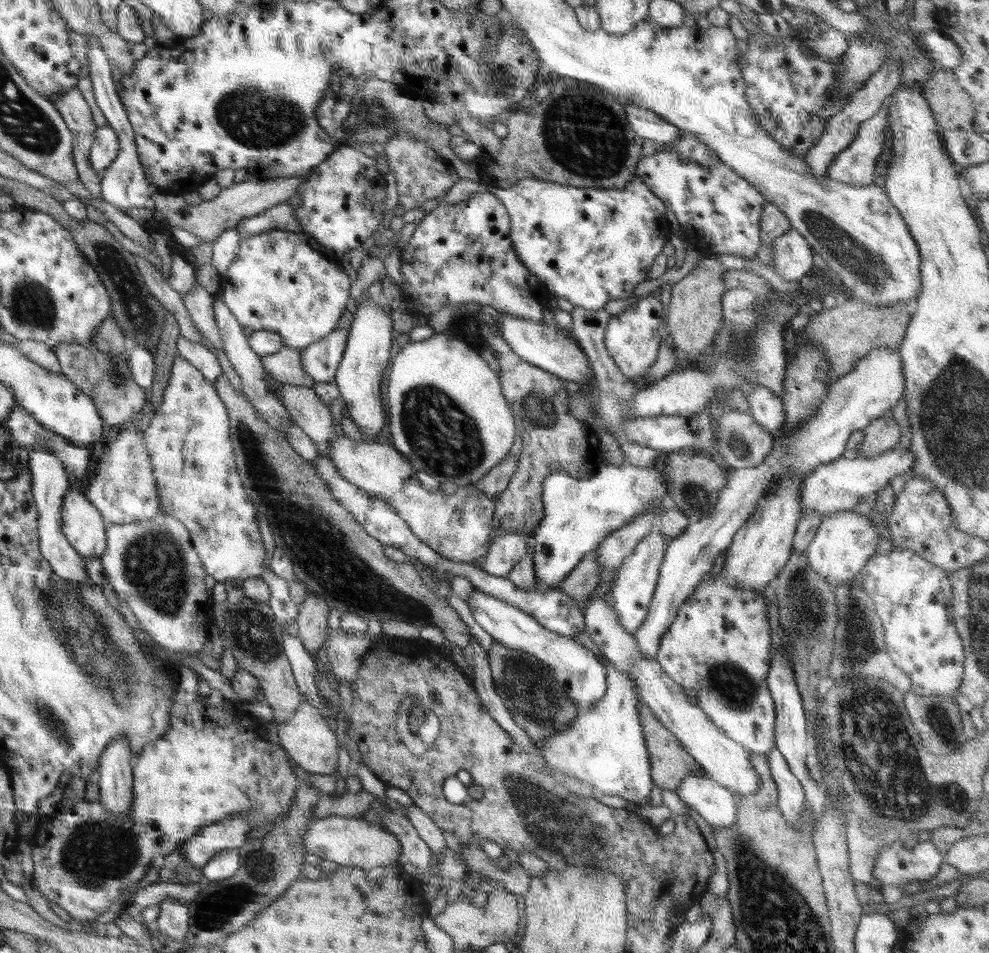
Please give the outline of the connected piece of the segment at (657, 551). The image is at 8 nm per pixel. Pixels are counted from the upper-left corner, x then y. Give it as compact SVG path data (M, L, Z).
M656 526L653 527L650 533L636 545L636 549L631 551L631 555L624 559L622 566L617 569L616 581L606 589L607 595L612 596L612 608L618 614L618 620L620 620L622 628L628 634L635 633L648 615L648 607L656 588L664 552L670 540L670 538L664 537Z

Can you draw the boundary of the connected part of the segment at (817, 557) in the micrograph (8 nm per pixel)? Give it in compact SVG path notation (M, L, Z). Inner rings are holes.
M854 506L851 510L834 512L825 518L805 551L813 570L833 588L850 582L854 576L860 574L862 567L875 555L880 544L878 527L872 525L868 517L862 516L857 508Z

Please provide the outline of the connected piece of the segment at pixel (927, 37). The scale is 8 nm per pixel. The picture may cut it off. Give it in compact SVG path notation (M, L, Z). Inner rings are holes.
M934 29L926 33L920 39L921 45L925 48L929 58L940 69L953 70L960 65L960 50L954 42L947 40L939 31Z

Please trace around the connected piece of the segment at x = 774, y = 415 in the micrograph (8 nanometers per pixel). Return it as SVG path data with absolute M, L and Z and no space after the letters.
M756 384L752 391L748 391L748 404L754 421L774 436L778 434L786 421L781 398L774 395L768 387Z

